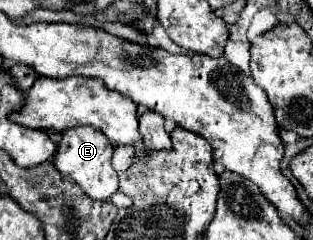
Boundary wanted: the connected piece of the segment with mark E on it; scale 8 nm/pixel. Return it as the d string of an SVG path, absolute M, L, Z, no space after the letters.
M79 126L61 134L59 148L53 156L53 166L63 174L63 178L71 178L89 198L93 200L109 200L117 192L117 172L111 166L113 144L95 128Z

